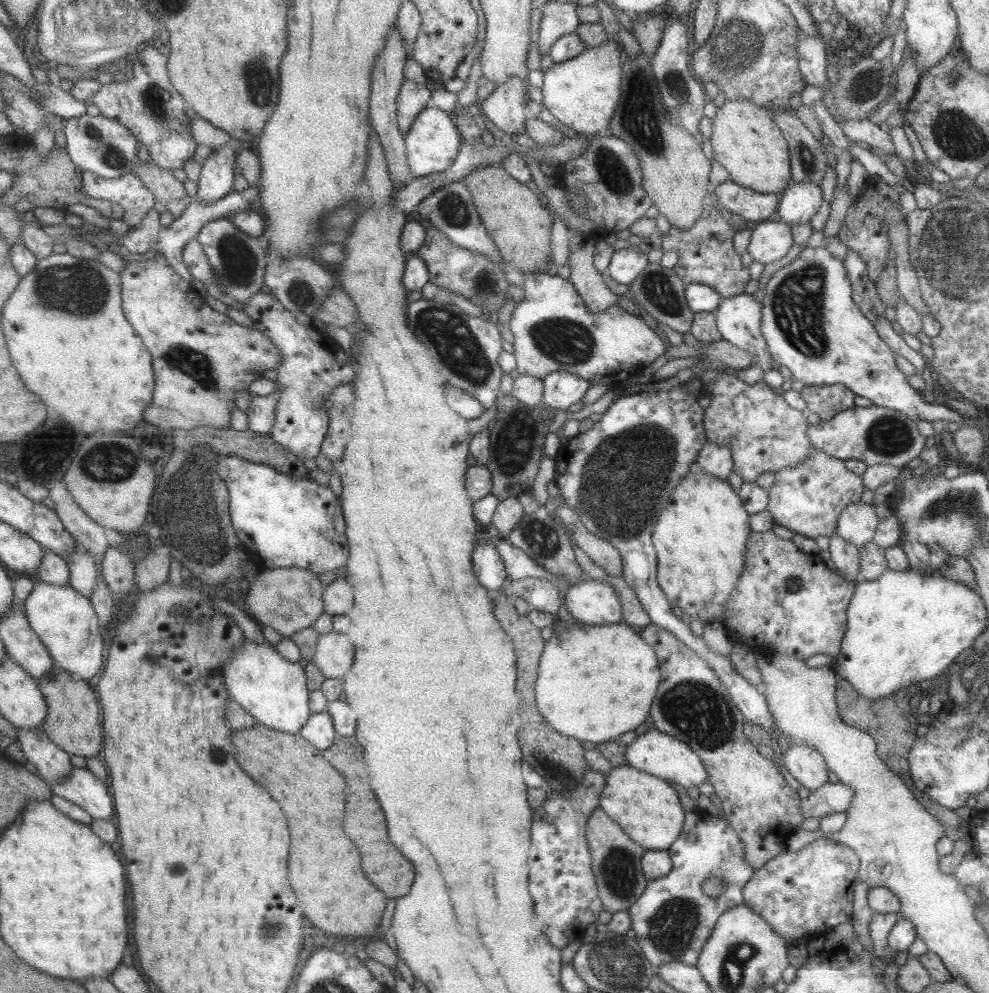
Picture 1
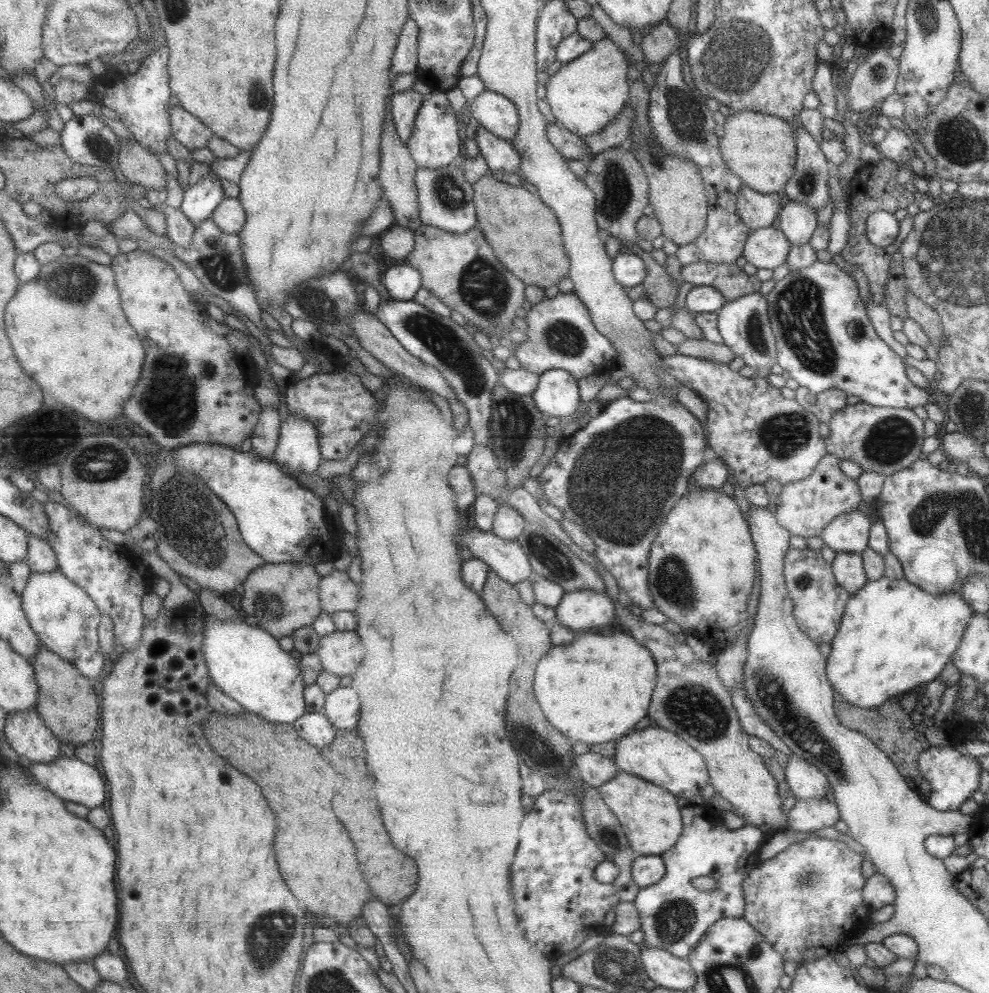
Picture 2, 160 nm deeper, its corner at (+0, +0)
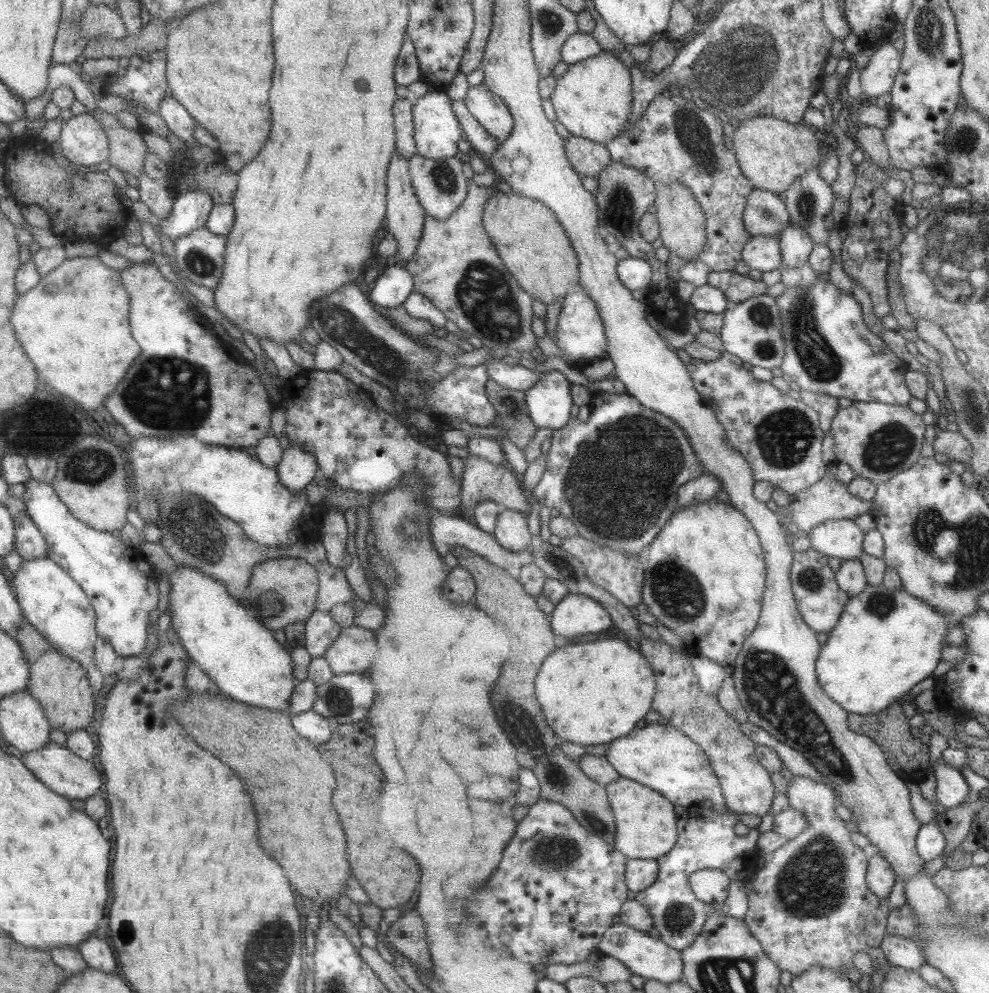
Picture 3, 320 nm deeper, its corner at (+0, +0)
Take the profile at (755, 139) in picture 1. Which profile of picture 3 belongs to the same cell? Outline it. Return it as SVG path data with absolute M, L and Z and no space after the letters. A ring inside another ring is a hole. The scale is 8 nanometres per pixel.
M755 117L741 120L733 133L737 164L754 188L781 193L802 174L818 165L823 148L815 137L815 129L803 123L789 124L775 117Z

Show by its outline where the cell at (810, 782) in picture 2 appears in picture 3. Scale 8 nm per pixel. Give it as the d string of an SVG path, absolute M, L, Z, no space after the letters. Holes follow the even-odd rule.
M793 776L791 782L788 783L787 791L785 792L788 798L789 808L795 808L807 818L806 827L797 836L790 838L781 846L777 848L772 854L767 857L767 862L761 869L758 869L753 876L749 879L753 882L751 891L747 894L748 909L746 910L743 918L744 923L747 925L749 932L759 941L764 955L769 960L772 960L779 968L780 971L787 970L790 974L797 975L805 972L806 968L811 966L822 966L829 970L839 970L846 973L848 966L852 964L854 954L858 952L867 952L870 948L877 948L881 944L883 937L886 935L886 918L890 910L887 898L879 898L875 896L868 888L865 882L865 873L868 865L869 851L864 851L861 848L853 845L849 839L849 830L844 825L844 821L839 819L835 813L835 806L838 800L833 794L833 790L827 785L817 783L809 778L801 776Z

